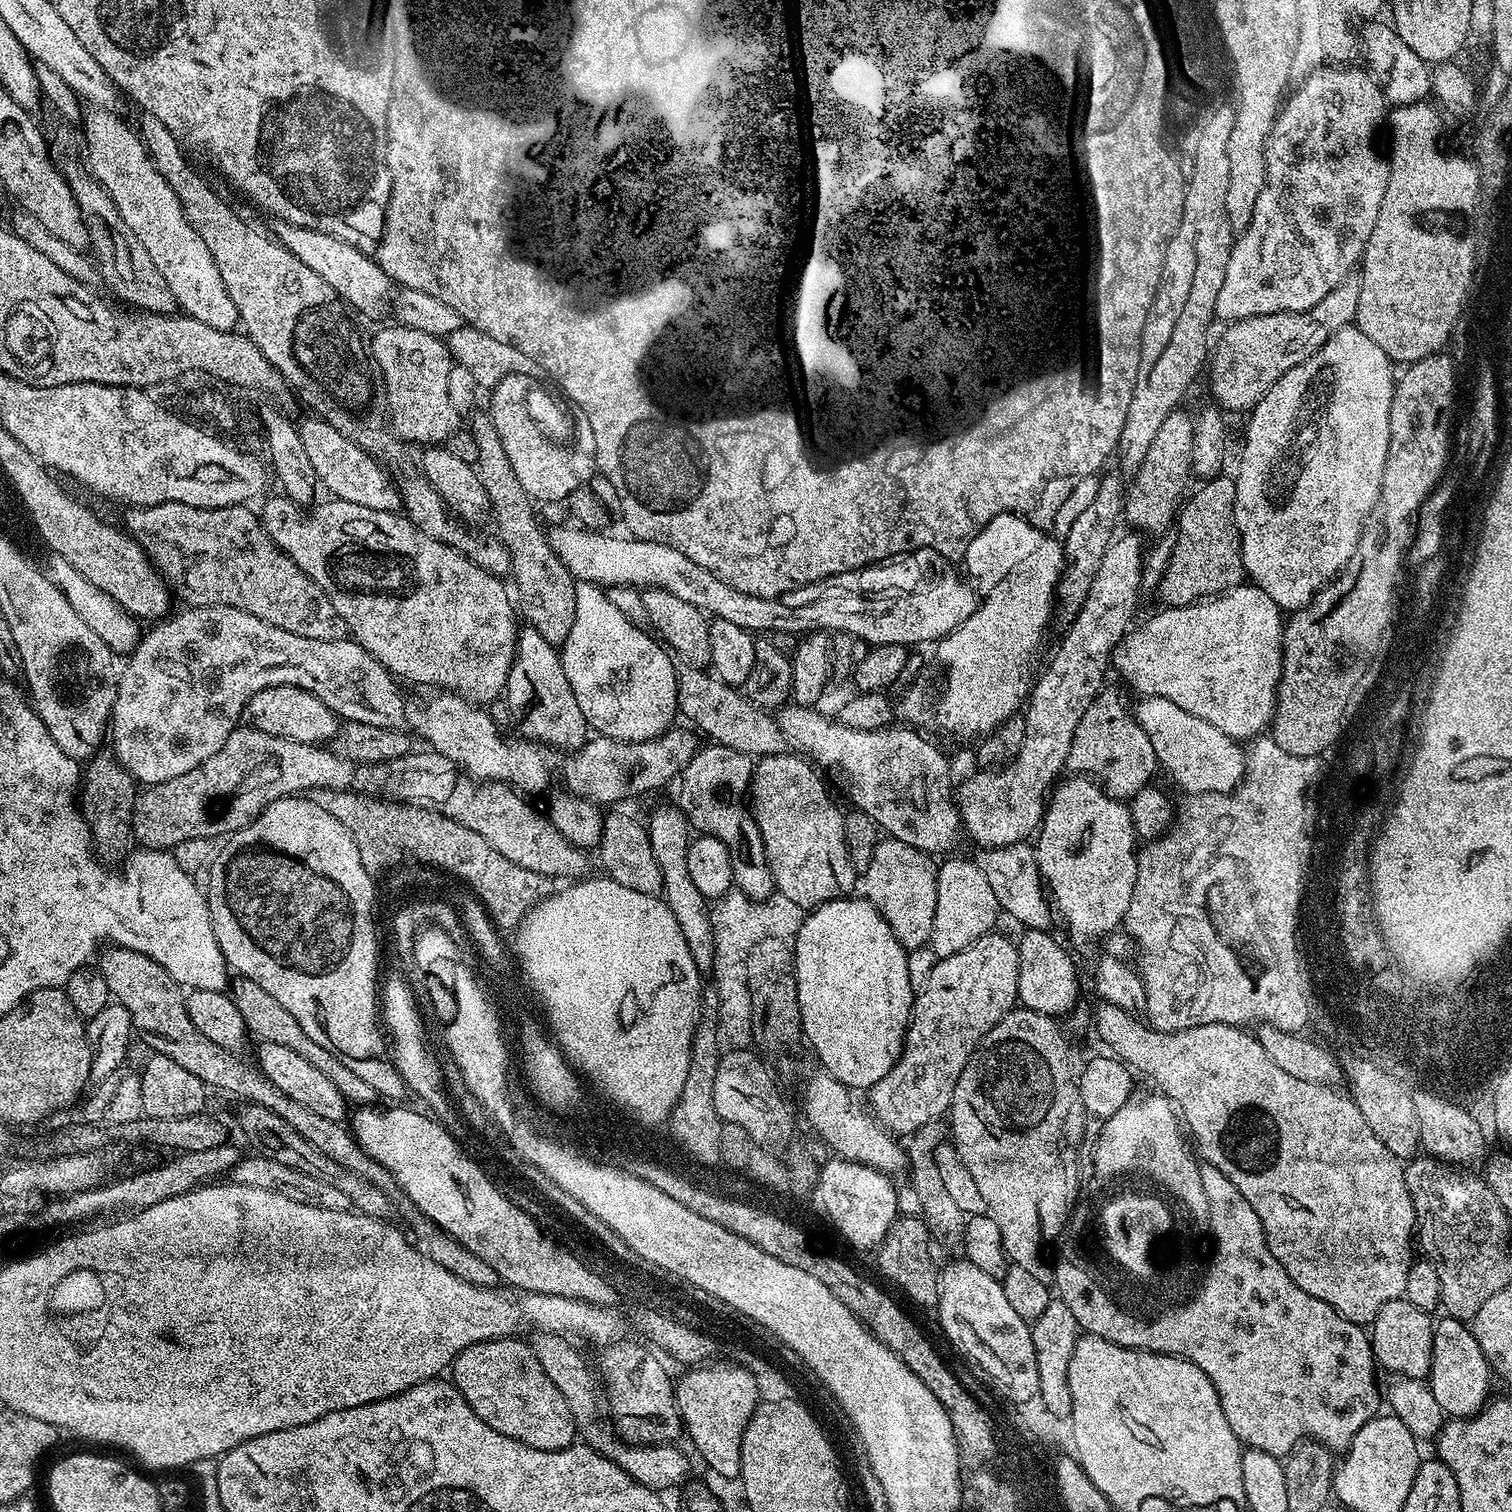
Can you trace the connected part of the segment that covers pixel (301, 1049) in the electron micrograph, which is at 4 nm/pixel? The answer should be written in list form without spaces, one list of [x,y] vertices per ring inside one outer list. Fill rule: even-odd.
[[[237,975],[230,984],[230,995],[234,1006],[238,1006],[238,1014],[242,1014],[242,1022],[246,1022],[249,1033],[260,1042],[278,1042],[278,1046],[290,1046],[290,1050],[294,1050],[294,1054],[302,1054],[302,1058],[306,1058],[306,1062],[310,1062],[310,1066],[318,1066],[318,1070],[322,1070],[322,1074],[326,1074],[326,1078],[330,1078],[330,1082],[334,1082],[334,1086],[338,1086],[338,1090],[344,1095],[345,1100],[355,1102],[360,1106],[372,1106],[377,1103],[378,1097],[374,1086],[370,1086],[358,1074],[354,1074],[354,1070],[350,1070],[350,1066],[342,1066],[342,1062],[338,1062],[338,1054],[330,1054],[330,1050],[326,1050],[326,1046],[321,1046],[319,1042],[314,1042],[314,1038],[310,1038],[310,1034],[306,1034],[302,1030],[302,1026],[298,1026],[294,1014],[290,1014],[290,1010],[286,1010],[286,1006],[282,1006],[282,1002],[278,1002],[278,998],[273,998],[266,990],[262,990],[262,986],[258,986],[258,982],[254,982],[250,978]]]

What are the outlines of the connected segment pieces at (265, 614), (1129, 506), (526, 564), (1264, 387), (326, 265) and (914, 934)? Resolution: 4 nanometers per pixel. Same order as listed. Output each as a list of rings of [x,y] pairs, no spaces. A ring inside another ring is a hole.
[[[167,500],[161,504],[145,504],[143,506],[132,506],[127,509],[122,524],[127,531],[138,543],[144,547],[144,552],[148,555],[148,559],[156,566],[157,572],[168,581],[169,589],[173,593],[176,592],[182,599],[188,600],[184,602],[203,602],[205,604],[228,604],[232,608],[244,608],[262,618],[266,622],[270,622],[276,626],[282,626],[284,630],[290,630],[296,634],[302,634],[308,638],[322,638],[323,640],[341,640],[349,635],[346,622],[338,614],[338,610],[334,610],[334,602],[330,602],[330,598],[326,598],[326,594],[322,590],[322,586],[318,586],[318,582],[314,582],[311,576],[307,576],[301,568],[294,563],[286,553],[268,537],[268,533],[264,530],[264,525],[255,511],[251,512],[248,506],[244,504],[230,504],[225,508],[195,508],[190,504],[182,502],[174,502]]]
[[[1177,410],[1168,415],[1166,422],[1162,422],[1162,427],[1158,429],[1142,466],[1127,485],[1123,519],[1137,524],[1141,528],[1139,529],[1141,533],[1149,532],[1152,538],[1159,537],[1173,527],[1185,499],[1184,487],[1187,486],[1188,476],[1190,477],[1192,472],[1192,447],[1194,447],[1192,422],[1193,417],[1187,416],[1184,410]]]
[[[480,410],[480,413],[478,412],[471,417],[473,420],[470,423],[474,442],[477,443],[477,458],[474,467],[482,482],[482,490],[486,490],[488,495],[490,516],[496,519],[495,535],[500,537],[510,554],[512,566],[510,580],[516,583],[516,592],[514,588],[515,607],[527,627],[538,630],[538,634],[542,634],[542,638],[546,638],[546,642],[560,646],[570,632],[571,622],[574,621],[577,579],[570,574],[568,568],[558,558],[558,554],[554,554],[548,541],[548,532],[545,529],[540,529],[540,524],[536,521],[536,512],[532,509],[534,501],[526,494],[526,490],[522,490],[522,482],[518,482],[514,469],[510,467],[510,458],[506,458],[506,449],[502,446],[502,438],[498,438],[498,429],[494,426],[492,417],[488,415],[487,411]]]
[[[1349,278],[1344,283],[1339,284],[1318,306],[1310,306],[1310,310],[1305,312],[1279,312],[1278,314],[1262,314],[1254,318],[1245,320],[1234,320],[1227,325],[1224,337],[1220,340],[1220,345],[1215,345],[1214,351],[1210,356],[1210,372],[1212,368],[1212,396],[1217,400],[1215,403],[1221,409],[1229,408],[1232,412],[1244,412],[1255,408],[1257,402],[1265,396],[1286,374],[1286,370],[1294,370],[1306,358],[1315,354],[1325,342],[1335,334],[1339,328],[1347,328],[1355,321],[1356,311],[1358,310],[1358,290],[1359,283],[1355,279]]]
[[[277,223],[274,235],[281,244],[298,258],[298,262],[306,262],[318,278],[322,278],[348,305],[349,309],[361,312],[364,316],[384,316],[393,307],[392,288],[394,282],[382,270],[382,266],[371,255],[368,256],[360,248],[355,248],[351,239],[332,230],[319,228],[299,228],[296,224]],[[389,307],[389,308],[388,308]],[[357,308],[357,309],[356,309]]]
[[[892,837],[877,841],[874,854],[862,872],[865,899],[886,918],[905,949],[913,950],[931,941],[937,905],[937,863],[929,853]]]

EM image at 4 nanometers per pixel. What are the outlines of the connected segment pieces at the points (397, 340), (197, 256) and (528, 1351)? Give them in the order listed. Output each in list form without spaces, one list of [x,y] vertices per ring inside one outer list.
[[[396,322],[393,328],[380,328],[376,337],[371,337],[370,347],[372,359],[376,362],[379,375],[384,382],[384,395],[388,397],[386,409],[390,421],[390,428],[401,441],[413,440],[419,446],[440,446],[445,443],[448,436],[454,434],[462,424],[462,415],[450,402],[447,389],[447,379],[453,366],[452,355],[448,352],[436,352],[436,348],[424,348],[424,352],[416,352],[412,356],[412,336],[425,336],[426,330],[414,330],[406,325]]]
[[[97,106],[89,107],[83,115],[82,136],[89,172],[110,192],[123,221],[143,242],[174,294],[177,307],[216,330],[233,331],[239,325],[237,306],[226,290],[209,246],[186,218],[173,187],[158,173],[143,137],[116,115],[111,109]]]
[[[501,1338],[483,1340],[464,1348],[450,1365],[450,1379],[456,1389],[466,1398],[470,1410],[486,1422],[486,1426],[498,1430],[498,1434],[506,1434],[506,1438],[514,1438],[526,1446],[534,1446],[538,1450],[556,1450],[566,1448],[577,1439],[576,1422],[570,1414],[570,1406],[566,1398],[546,1378],[546,1370],[542,1370],[542,1362],[532,1352],[531,1343],[520,1341],[520,1338]]]

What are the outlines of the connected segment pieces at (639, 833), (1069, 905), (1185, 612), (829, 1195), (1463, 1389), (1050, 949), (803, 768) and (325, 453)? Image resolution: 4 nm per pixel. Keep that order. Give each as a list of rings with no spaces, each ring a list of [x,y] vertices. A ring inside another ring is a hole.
[[[629,798],[626,800],[617,800],[616,803],[607,805],[606,811],[604,812],[604,821],[602,822],[602,834],[600,835],[600,842],[598,845],[598,853],[600,852],[600,864],[605,868],[607,879],[618,882],[622,886],[626,886],[630,890],[638,890],[639,892],[647,892],[649,894],[656,894],[661,891],[664,887],[662,882],[662,870],[658,870],[658,862],[654,858],[654,850],[650,846],[650,838],[648,837],[648,829],[646,827],[645,821],[642,819],[642,812],[640,816],[640,808],[636,805],[637,801],[635,799]]]
[[[1072,774],[1067,778],[1069,780],[1061,779],[1047,797],[1044,818],[1040,822],[1038,835],[1034,840],[1034,849],[1043,882],[1050,893],[1055,911],[1058,916],[1060,911],[1069,934],[1078,943],[1084,944],[1087,940],[1099,941],[1123,925],[1124,914],[1134,892],[1135,880],[1108,880],[1108,864],[1112,864],[1112,856],[1108,856],[1108,848],[1124,848],[1124,852],[1116,852],[1116,860],[1120,860],[1120,864],[1128,868],[1128,864],[1132,864],[1132,861],[1137,858],[1137,856],[1128,856],[1128,848],[1138,848],[1138,837],[1136,828],[1132,824],[1131,807],[1125,801],[1109,795],[1095,779],[1087,775]]]
[[[1245,582],[1230,588],[1227,592],[1215,597],[1205,598],[1199,604],[1191,604],[1185,608],[1164,608],[1157,616],[1152,616],[1141,628],[1133,627],[1116,645],[1112,652],[1111,667],[1133,688],[1140,692],[1141,697],[1153,696],[1154,698],[1166,698],[1166,702],[1174,702],[1174,706],[1182,706],[1186,714],[1194,714],[1202,718],[1202,722],[1210,722],[1210,726],[1218,726],[1222,734],[1231,736],[1237,742],[1247,742],[1263,733],[1271,725],[1272,715],[1276,712],[1276,687],[1280,684],[1280,671],[1284,665],[1284,626],[1282,609],[1256,584]]]
[[[831,1158],[824,1160],[820,1166],[820,1173],[816,1178],[818,1184],[818,1207],[828,1215],[830,1223],[836,1227],[836,1232],[848,1244],[856,1248],[879,1249],[880,1243],[884,1241],[886,1230],[896,1220],[898,1209],[896,1209],[896,1188],[892,1185],[893,1177],[886,1172],[879,1172],[865,1164],[856,1164],[852,1160]]]
[[[1449,1315],[1443,1319],[1437,1319],[1432,1329],[1432,1361],[1426,1383],[1445,1417],[1473,1416],[1482,1411],[1490,1399],[1488,1391],[1492,1388],[1494,1373],[1488,1367],[1486,1354],[1482,1354],[1482,1346],[1478,1346],[1478,1338],[1474,1338],[1471,1327],[1465,1321],[1456,1320]]]
[[[1025,927],[1020,940],[1015,941],[1018,950],[1018,990],[1017,1001],[1023,1007],[1056,1018],[1067,1014],[1077,1006],[1076,995],[1080,984],[1076,981],[1076,964],[1072,956],[1051,936],[1051,931]]]
[[[785,750],[774,754],[773,756],[761,756],[755,761],[752,769],[752,782],[750,785],[750,807],[752,810],[752,816],[756,820],[758,830],[762,834],[762,846],[764,847],[764,853],[766,854],[766,862],[770,866],[770,874],[772,875],[772,882],[775,891],[779,895],[785,896],[789,899],[797,909],[804,908],[803,910],[811,910],[818,907],[820,904],[825,904],[828,900],[837,900],[849,895],[848,892],[852,887],[857,887],[858,884],[858,869],[852,865],[852,859],[850,854],[846,850],[846,838],[844,837],[844,812],[842,808],[832,801],[832,796],[828,793],[826,785],[820,781],[821,773],[817,771],[815,767],[803,755],[796,754],[798,756],[791,756],[791,751]]]
[[[309,415],[309,420],[299,421],[298,427],[303,449],[316,471],[316,479],[329,488],[337,500],[358,502],[358,506],[370,506],[372,510],[395,512],[401,507],[400,489],[389,469],[362,446],[355,443],[319,416]],[[386,468],[386,469],[384,469]]]

